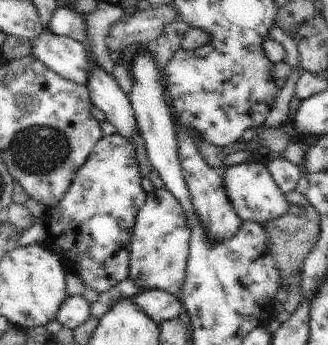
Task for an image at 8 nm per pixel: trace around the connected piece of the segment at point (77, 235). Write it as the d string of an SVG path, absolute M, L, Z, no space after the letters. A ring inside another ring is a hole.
M120 134L103 135L96 142L86 163L78 170L64 198L56 206L47 208L42 218L46 232L48 232L44 246L56 252L65 269L75 273L84 282L86 288L94 290L99 295L127 280L129 276L130 244L136 216L148 196L142 188L143 178L140 174L135 149L133 142L122 138Z

